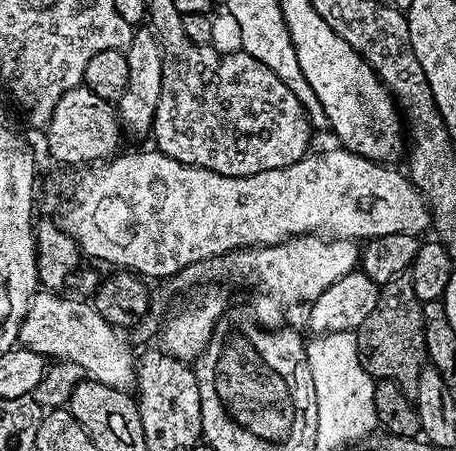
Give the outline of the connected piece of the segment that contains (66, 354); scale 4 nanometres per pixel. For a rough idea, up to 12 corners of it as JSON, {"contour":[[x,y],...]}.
{"contour":[[38,292],[18,343],[126,392],[135,354],[92,301]]}

